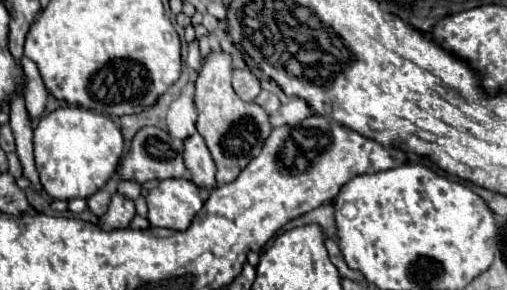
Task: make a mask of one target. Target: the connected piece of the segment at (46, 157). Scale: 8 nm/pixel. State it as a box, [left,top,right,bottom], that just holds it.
[34,107,124,199]

